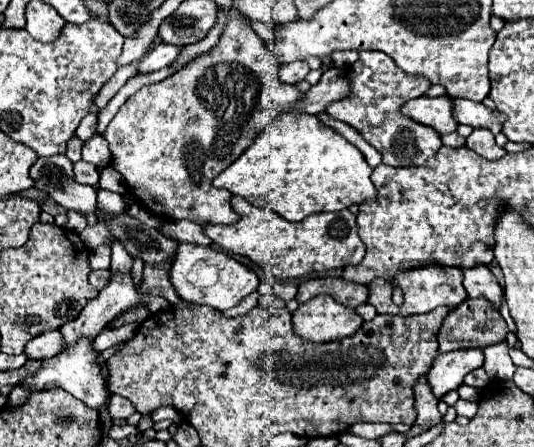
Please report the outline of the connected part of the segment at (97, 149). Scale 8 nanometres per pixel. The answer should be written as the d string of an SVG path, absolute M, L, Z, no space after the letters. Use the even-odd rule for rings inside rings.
M94 135L90 141L84 143L84 147L82 147L82 159L94 163L96 167L106 165L106 161L110 161L108 143L102 139L102 135Z

